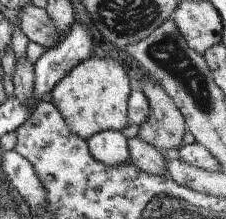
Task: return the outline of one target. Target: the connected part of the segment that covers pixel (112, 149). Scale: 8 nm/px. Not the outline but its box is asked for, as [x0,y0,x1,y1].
[87,131,130,167]

